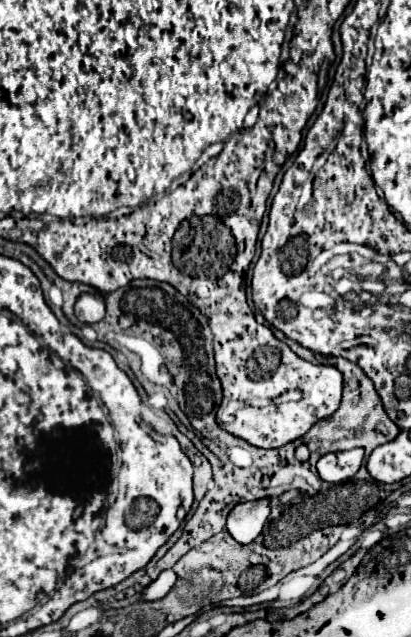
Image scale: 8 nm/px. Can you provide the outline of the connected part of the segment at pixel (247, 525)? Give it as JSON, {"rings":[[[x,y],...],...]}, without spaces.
{"rings":[[[241,502],[227,518],[227,532],[239,544],[251,544],[263,530],[269,516],[267,502]]]}

